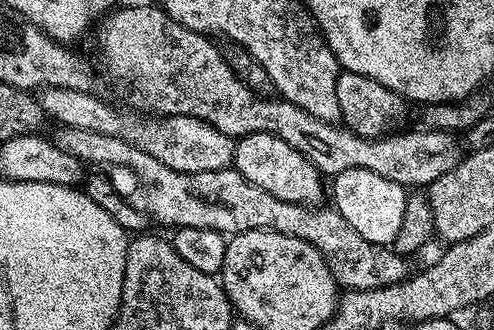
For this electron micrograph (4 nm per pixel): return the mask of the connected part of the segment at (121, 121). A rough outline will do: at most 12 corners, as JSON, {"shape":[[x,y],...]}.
{"shape":[[42,87],[54,124],[107,133],[179,173],[233,166],[234,136],[186,115],[137,123],[92,90]]}

